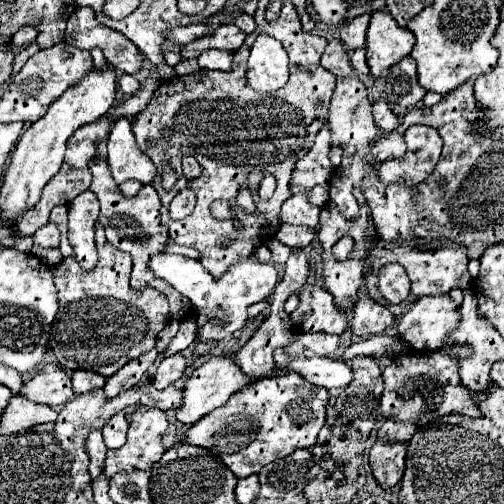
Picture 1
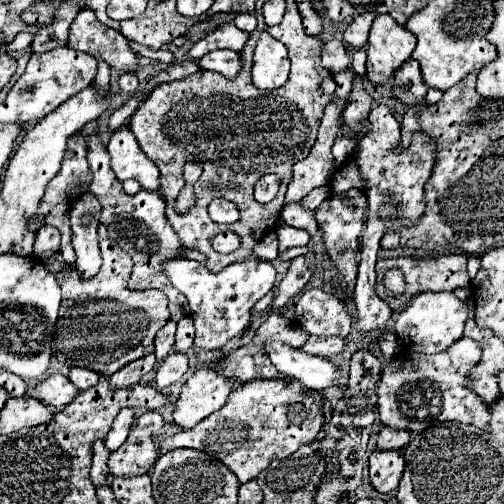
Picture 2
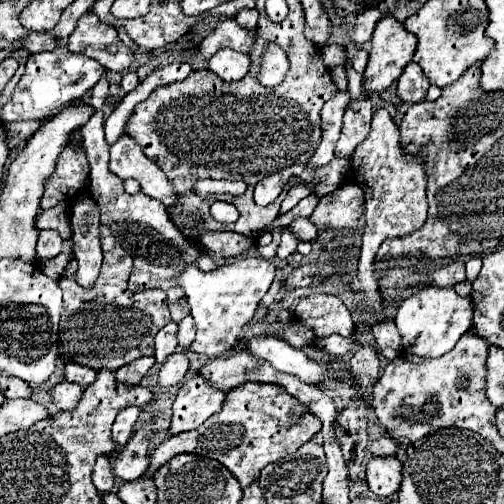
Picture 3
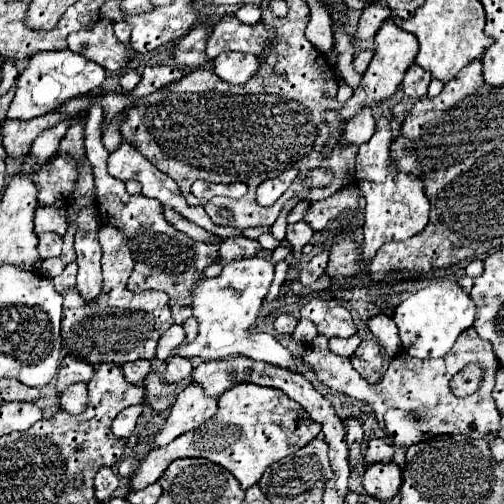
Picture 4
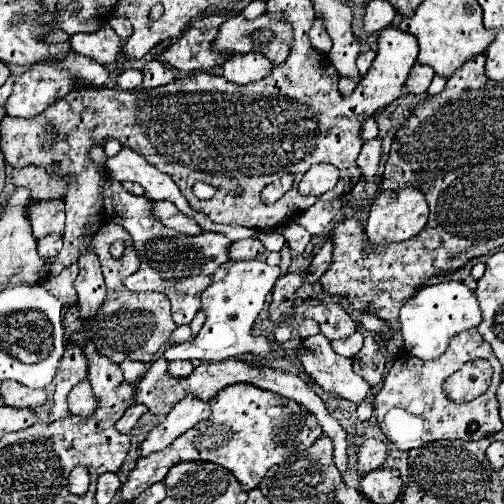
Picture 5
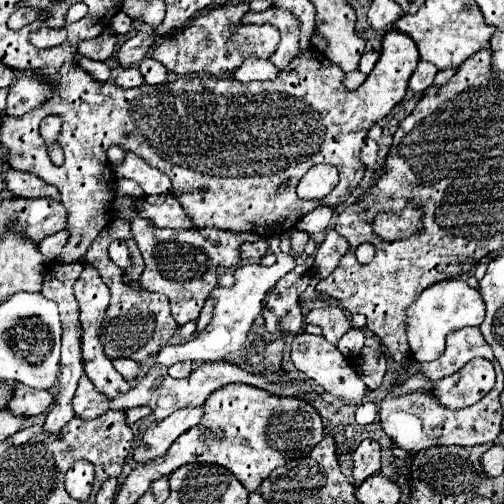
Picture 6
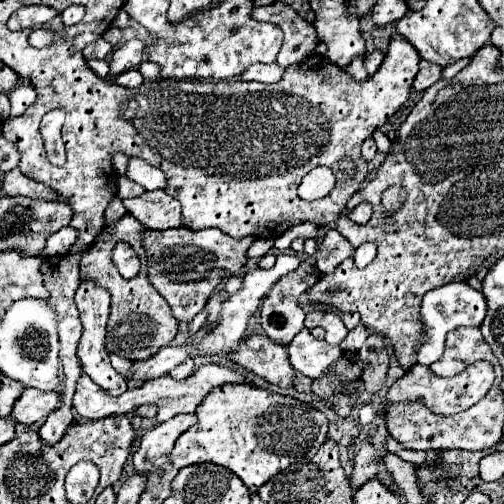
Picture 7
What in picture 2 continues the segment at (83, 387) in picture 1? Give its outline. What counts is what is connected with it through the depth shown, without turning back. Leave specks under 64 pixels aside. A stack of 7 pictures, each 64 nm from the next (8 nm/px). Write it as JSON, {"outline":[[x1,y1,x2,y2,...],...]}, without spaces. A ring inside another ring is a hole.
{"outline":[[72,368,68,378,70,378,70,382,72,382,80,392,84,392,84,390,88,390,88,388,92,388,92,386,98,384,100,374,92,372,92,370,84,370,84,368]]}

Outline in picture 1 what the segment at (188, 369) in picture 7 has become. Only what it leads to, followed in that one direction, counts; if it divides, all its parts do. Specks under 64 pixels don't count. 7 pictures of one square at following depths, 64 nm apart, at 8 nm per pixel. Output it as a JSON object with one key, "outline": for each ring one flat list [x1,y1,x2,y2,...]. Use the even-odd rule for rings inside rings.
{"outline":[[174,354,174,356,168,356,160,362,158,370,156,370,156,376,152,380,152,386,156,390,162,390,166,386,170,386,172,382,176,382,186,370,186,358,182,354]]}

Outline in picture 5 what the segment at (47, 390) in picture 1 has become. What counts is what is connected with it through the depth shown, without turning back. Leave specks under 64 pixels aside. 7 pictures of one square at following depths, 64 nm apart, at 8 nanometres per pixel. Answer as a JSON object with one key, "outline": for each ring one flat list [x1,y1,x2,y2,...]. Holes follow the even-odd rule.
{"outline":[[88,380,76,384,68,394,68,408,72,414,90,416,96,410,96,398,92,396,92,388]]}

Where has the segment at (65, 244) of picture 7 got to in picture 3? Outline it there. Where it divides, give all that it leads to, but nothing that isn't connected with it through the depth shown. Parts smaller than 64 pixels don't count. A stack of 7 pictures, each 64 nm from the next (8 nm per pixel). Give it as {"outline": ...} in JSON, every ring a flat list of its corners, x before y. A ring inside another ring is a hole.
{"outline":[[40,230,38,232,38,246,36,252,40,256,40,260,48,260,58,256,62,250,62,238,58,232,54,230]]}

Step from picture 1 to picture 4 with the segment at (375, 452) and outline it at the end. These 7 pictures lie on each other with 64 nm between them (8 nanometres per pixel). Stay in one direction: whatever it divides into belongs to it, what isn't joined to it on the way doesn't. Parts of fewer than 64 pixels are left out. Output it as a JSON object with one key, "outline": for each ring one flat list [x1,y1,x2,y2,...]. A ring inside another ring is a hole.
{"outline":[[376,462,368,464,364,474,364,490,378,498,378,500,390,500,398,494,402,484,400,478,400,466,394,462]]}

